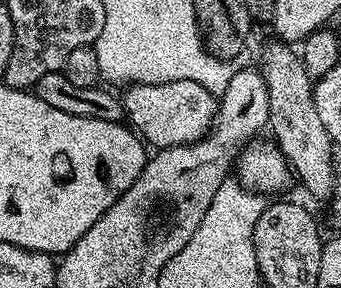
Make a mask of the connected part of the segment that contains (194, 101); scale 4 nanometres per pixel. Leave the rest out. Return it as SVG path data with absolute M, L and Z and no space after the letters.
M197 81L132 83L124 91L127 92L122 92L121 102L126 122L152 148L183 147L195 143L198 139L206 139L208 131L215 126L216 96Z

